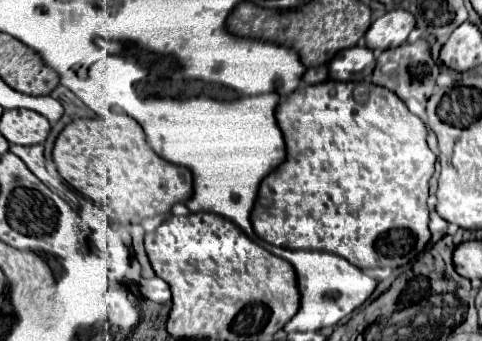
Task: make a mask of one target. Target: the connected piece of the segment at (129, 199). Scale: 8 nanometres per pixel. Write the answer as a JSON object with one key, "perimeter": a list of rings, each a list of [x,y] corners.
{"perimeter":[[[114,114],[114,116],[110,116],[110,118],[76,118],[76,120],[72,120],[62,132],[60,132],[60,136],[56,138],[56,144],[54,144],[54,152],[52,152],[52,156],[54,156],[54,162],[56,162],[56,168],[58,168],[58,172],[60,172],[60,176],[72,186],[72,188],[76,188],[78,192],[82,192],[84,196],[88,196],[88,198],[92,198],[96,204],[98,202],[102,202],[102,206],[110,206],[110,214],[106,214],[112,222],[118,222],[118,224],[140,224],[144,218],[152,218],[152,216],[158,216],[158,214],[168,214],[170,210],[172,210],[172,206],[174,204],[178,204],[178,202],[186,202],[186,200],[190,200],[192,198],[192,194],[194,194],[194,186],[192,186],[192,172],[188,170],[188,168],[178,168],[176,164],[170,164],[170,162],[166,162],[164,158],[160,158],[150,146],[148,146],[148,142],[146,142],[146,134],[144,134],[144,130],[142,130],[142,126],[134,120],[134,118],[130,118],[128,114]]]}

